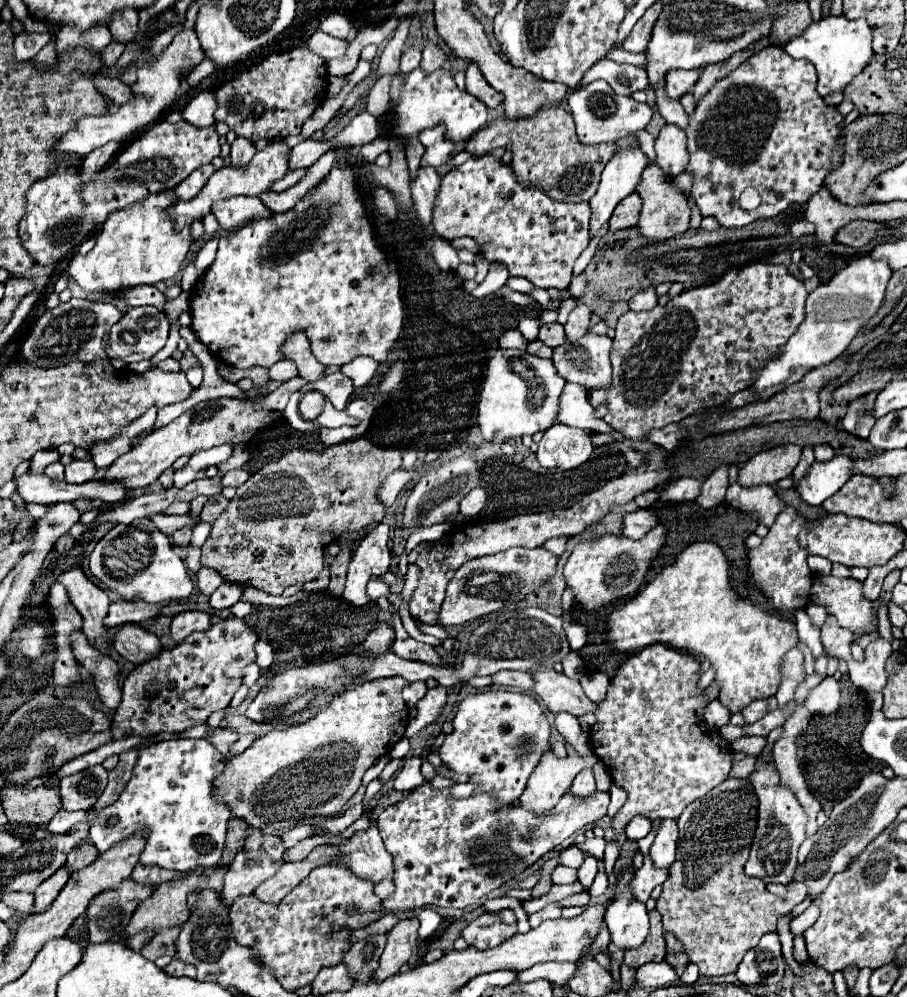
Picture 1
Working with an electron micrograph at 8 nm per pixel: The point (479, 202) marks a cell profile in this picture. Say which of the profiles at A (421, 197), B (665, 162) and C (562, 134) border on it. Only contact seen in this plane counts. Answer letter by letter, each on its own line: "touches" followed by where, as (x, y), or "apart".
A: touches (436, 199)
B: apart
C: touches (543, 191)

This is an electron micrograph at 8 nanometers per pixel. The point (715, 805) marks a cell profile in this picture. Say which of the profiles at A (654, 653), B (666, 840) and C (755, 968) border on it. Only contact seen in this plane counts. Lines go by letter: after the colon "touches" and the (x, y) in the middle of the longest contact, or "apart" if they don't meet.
A: touches (701, 796)
B: touches (676, 844)
C: touches (752, 947)

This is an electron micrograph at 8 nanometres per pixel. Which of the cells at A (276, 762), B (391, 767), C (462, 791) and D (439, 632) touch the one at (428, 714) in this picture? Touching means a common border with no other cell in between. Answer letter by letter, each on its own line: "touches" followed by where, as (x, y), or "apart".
A: touches (405, 727)
B: apart
C: apart
D: apart

